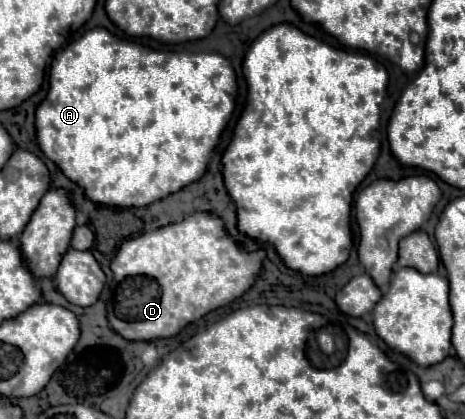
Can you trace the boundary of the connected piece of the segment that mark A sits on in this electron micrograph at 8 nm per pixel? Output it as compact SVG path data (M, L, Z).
M91 29L81 39L71 41L67 47L55 53L51 61L51 77L49 77L49 93L45 101L37 107L35 127L37 141L43 153L57 163L57 167L77 185L85 187L85 193L91 201L111 205L111 207L145 207L153 201L159 201L185 185L203 177L207 163L221 141L221 133L227 127L233 111L235 111L235 95L237 95L237 75L227 57L219 53L179 53L179 51L159 51L147 45L139 45L125 37L119 37L107 29Z

